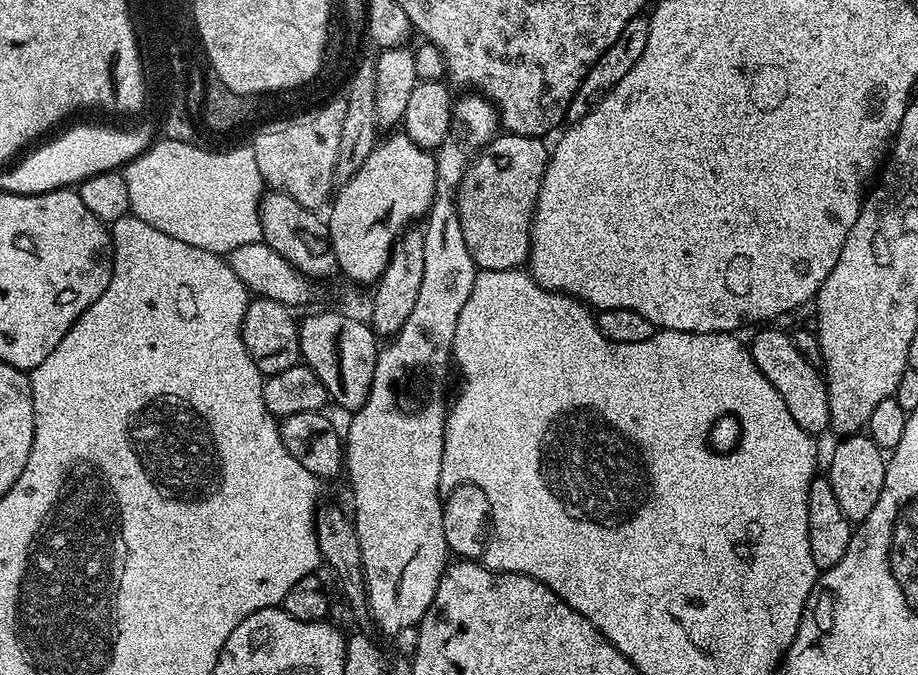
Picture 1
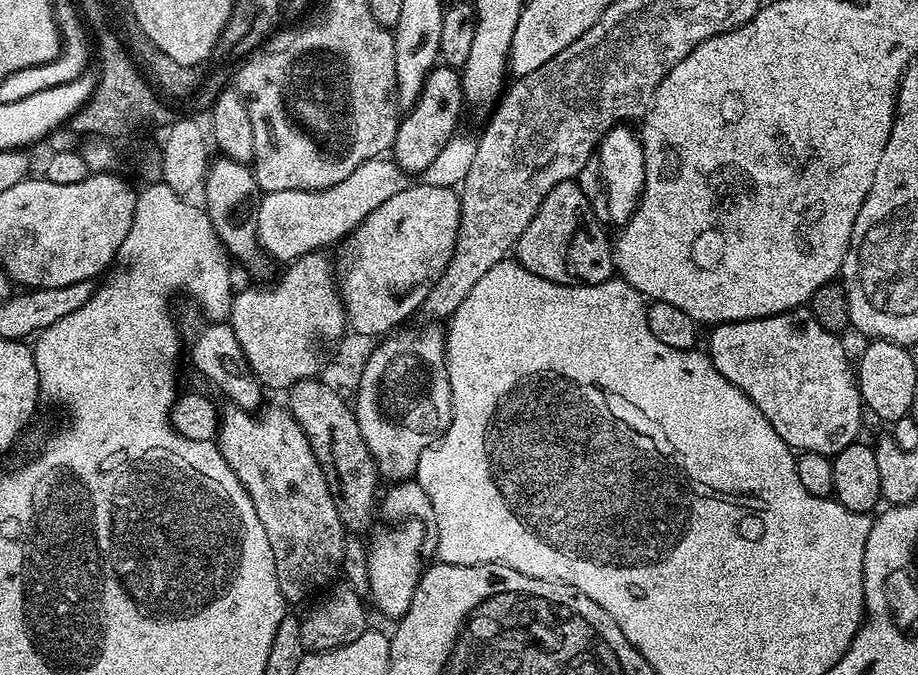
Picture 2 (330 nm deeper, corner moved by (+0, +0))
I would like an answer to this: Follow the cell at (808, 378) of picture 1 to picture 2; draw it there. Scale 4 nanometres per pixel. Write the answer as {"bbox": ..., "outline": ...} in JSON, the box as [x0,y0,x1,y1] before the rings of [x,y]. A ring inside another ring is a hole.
{"bbox":[706,310,862,458],"outline":[[[793,310],[791,312],[767,316],[766,318],[754,318],[753,320],[739,320],[738,322],[730,322],[729,324],[718,324],[709,332],[712,333],[708,336],[706,351],[709,358],[714,362],[718,374],[722,374],[722,378],[726,378],[726,382],[738,386],[738,390],[742,390],[742,394],[746,394],[746,398],[750,398],[750,402],[754,402],[754,406],[758,406],[758,410],[762,410],[762,414],[766,414],[766,422],[770,422],[770,426],[774,426],[774,430],[778,430],[778,438],[782,438],[782,442],[786,442],[789,448],[795,450],[797,453],[817,452],[818,454],[831,458],[837,456],[846,446],[857,443],[859,436],[856,435],[860,432],[862,401],[856,382],[853,361],[848,361],[848,352],[844,349],[843,342],[840,341],[843,339],[837,333],[822,327],[813,318],[811,311]]]}

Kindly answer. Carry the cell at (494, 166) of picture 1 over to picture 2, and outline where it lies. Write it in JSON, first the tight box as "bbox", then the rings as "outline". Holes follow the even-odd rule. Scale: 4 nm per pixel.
{"bbox":[514,180,613,284],"outline":[[[576,180],[558,182],[542,198],[542,204],[530,218],[530,226],[522,230],[514,249],[515,259],[530,274],[559,284],[601,284],[613,279],[613,241],[605,225],[595,216],[586,195],[582,194]]]}

